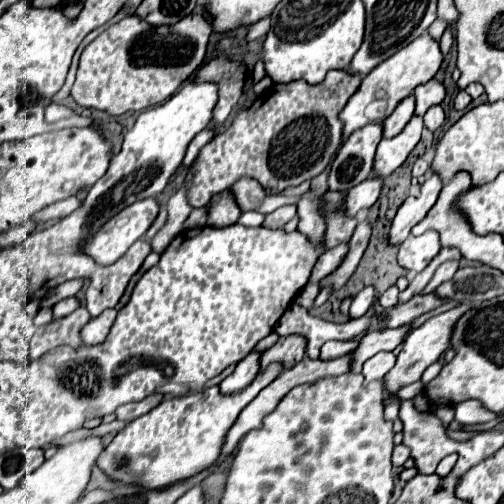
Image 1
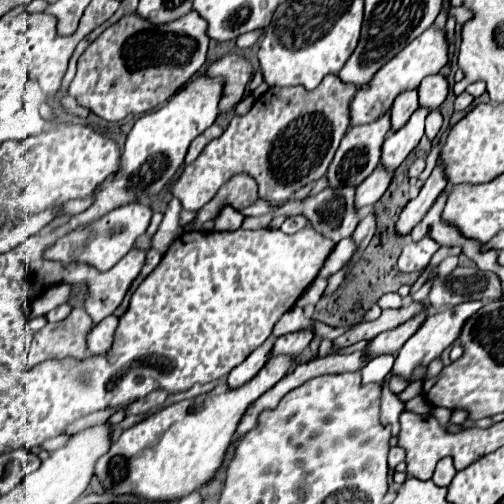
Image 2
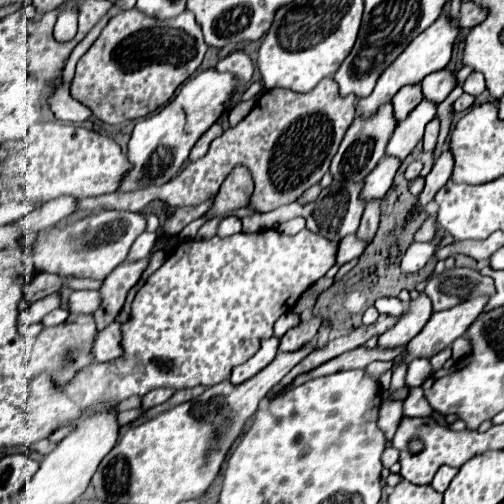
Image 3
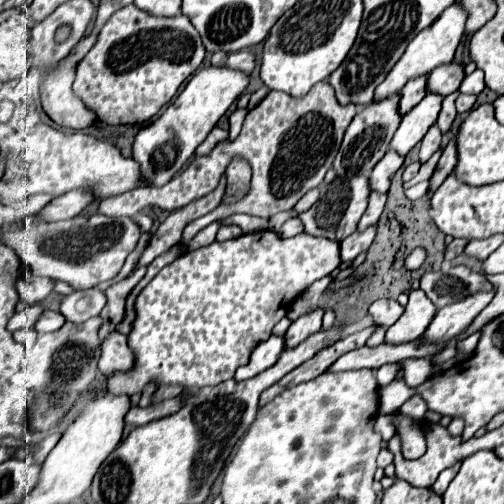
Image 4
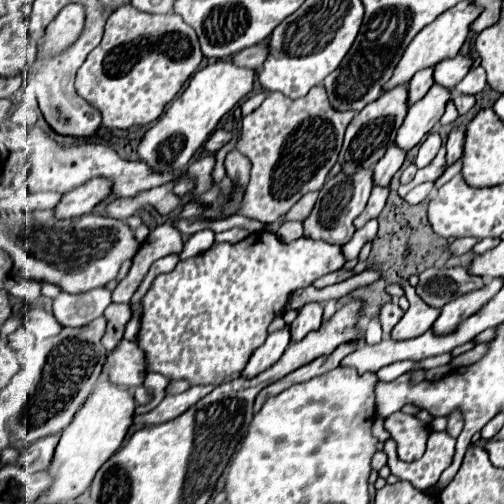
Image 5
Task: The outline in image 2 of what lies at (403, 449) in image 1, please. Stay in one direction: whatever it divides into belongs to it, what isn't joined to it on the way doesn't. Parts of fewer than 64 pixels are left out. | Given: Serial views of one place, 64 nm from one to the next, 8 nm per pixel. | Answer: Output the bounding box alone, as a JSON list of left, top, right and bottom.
[388,446,406,470]

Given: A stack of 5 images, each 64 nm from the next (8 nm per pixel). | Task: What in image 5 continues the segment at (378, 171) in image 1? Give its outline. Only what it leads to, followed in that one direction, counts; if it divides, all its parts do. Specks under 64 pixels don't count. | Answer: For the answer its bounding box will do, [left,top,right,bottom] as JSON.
[394,84,450,152]

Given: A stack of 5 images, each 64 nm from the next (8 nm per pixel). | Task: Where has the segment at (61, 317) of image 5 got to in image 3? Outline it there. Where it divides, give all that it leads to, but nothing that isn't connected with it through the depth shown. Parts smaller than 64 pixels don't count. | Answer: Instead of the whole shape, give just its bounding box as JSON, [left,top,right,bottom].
[70,290,100,314]

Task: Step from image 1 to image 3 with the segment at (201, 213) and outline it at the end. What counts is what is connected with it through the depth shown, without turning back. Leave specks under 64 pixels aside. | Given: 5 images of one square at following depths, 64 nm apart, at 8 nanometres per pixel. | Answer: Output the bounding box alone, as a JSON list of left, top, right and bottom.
[206,168,254,218]

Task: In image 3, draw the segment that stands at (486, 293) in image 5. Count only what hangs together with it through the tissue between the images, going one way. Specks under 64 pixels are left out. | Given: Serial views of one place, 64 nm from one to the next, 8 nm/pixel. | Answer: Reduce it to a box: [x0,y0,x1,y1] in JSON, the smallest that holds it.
[400,298,488,364]

